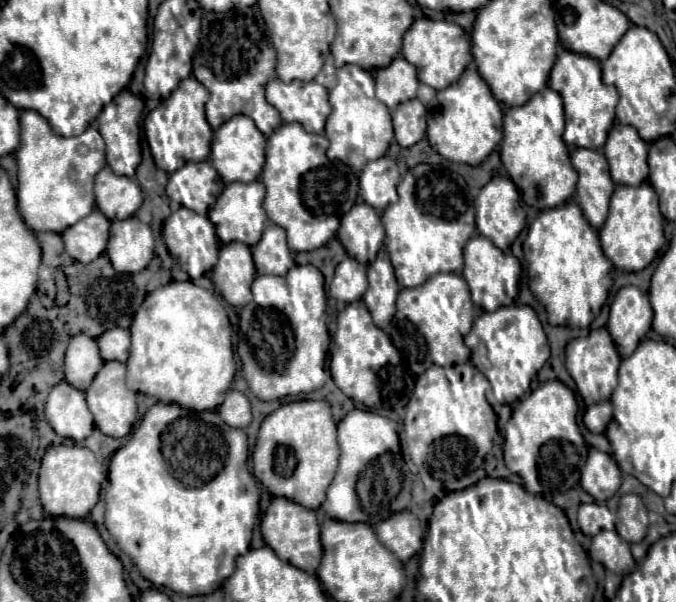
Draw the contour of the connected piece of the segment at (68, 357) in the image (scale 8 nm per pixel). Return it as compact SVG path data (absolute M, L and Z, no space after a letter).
M85 333L73 335L65 351L65 381L85 391L101 365L103 359L97 351L97 341Z

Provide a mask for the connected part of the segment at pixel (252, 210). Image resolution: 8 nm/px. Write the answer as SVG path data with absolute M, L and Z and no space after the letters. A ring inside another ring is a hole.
M259 181L249 183L249 185L229 183L223 189L223 193L217 197L217 203L209 211L209 219L215 225L215 233L217 233L219 241L221 243L239 241L249 247L259 243L263 229L265 229L265 221L267 221L267 213L263 209L263 199L265 199L265 187Z

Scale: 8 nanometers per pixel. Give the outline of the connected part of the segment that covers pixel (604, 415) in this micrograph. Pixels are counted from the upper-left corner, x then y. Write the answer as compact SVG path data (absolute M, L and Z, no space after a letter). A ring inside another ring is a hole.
M601 401L587 407L583 415L583 424L591 433L605 433L605 427L609 421L611 421L609 401Z

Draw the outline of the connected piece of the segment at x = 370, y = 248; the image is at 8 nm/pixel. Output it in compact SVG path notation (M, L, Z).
M357 203L349 213L341 217L337 237L349 257L367 265L381 249L385 229L373 207L369 207L367 203Z

